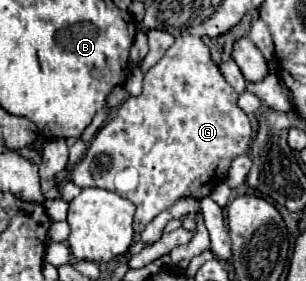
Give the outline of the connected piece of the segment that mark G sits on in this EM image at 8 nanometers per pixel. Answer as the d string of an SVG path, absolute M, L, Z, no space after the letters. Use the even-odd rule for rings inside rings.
M183 35L183 37L177 37L175 43L165 51L165 55L147 71L145 75L145 83L143 83L143 93L139 97L129 97L125 103L119 105L115 117L111 117L99 131L97 135L93 137L87 153L83 155L83 159L73 167L71 175L69 175L69 181L75 183L77 187L85 189L85 187L101 187L101 189L107 189L107 191L113 191L129 201L133 201L137 205L137 213L135 213L135 221L133 221L133 227L137 233L141 233L145 229L145 225L157 217L163 209L167 209L169 205L173 205L179 197L195 197L195 199L203 199L207 197L213 187L217 187L225 175L227 175L227 169L231 165L231 161L237 157L237 155L243 155L247 153L249 149L249 143L253 139L253 129L251 129L251 123L249 123L249 117L237 107L237 91L225 81L225 77L221 75L219 67L211 61L211 55L209 55L209 47L201 41L201 37L197 35Z

